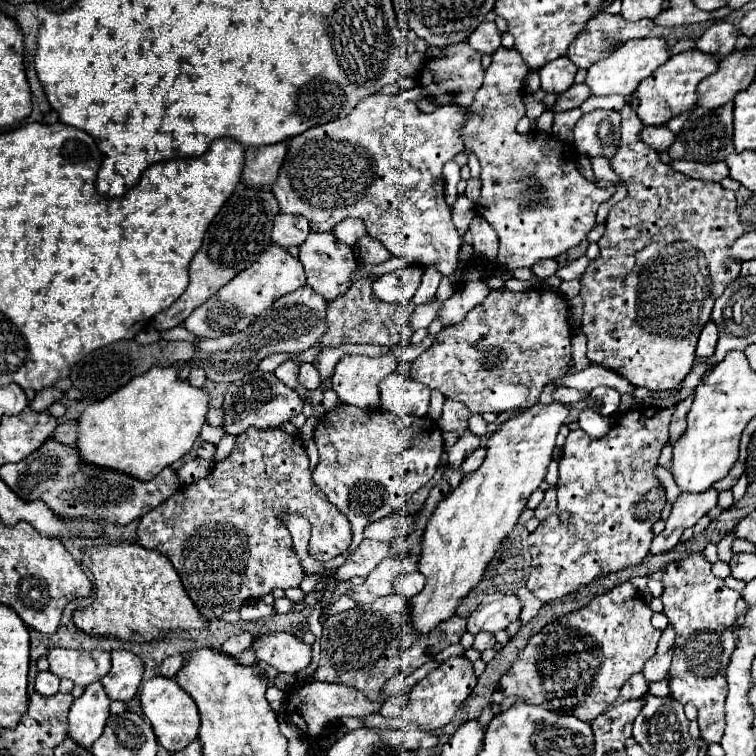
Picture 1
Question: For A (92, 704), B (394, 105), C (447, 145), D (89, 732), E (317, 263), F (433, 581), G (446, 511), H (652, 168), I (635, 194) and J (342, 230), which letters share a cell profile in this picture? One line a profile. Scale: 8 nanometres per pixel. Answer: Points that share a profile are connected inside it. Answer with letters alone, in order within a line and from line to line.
A D
B C
E
F G
H I
J

